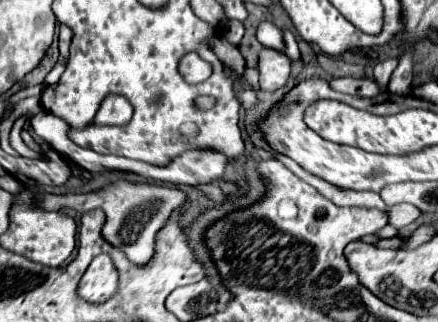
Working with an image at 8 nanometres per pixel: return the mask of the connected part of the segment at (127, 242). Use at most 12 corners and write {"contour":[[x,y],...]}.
{"contour":[[118,181],[96,193],[44,195],[46,211],[102,209],[102,235],[128,261],[154,255],[156,233],[186,195]]}

